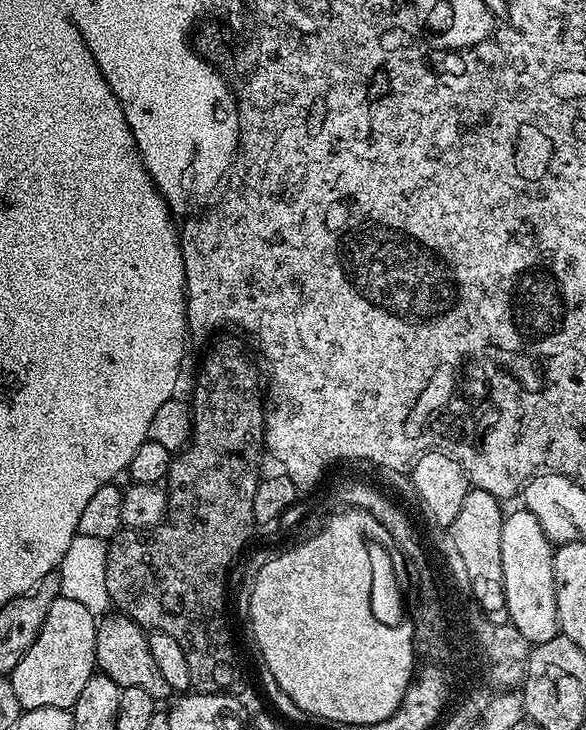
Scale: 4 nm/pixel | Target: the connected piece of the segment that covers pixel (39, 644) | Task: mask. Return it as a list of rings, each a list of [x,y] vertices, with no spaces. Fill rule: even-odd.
[[[64,595],[57,596],[54,602],[50,602],[50,614],[46,614],[46,622],[42,622],[42,630],[38,634],[38,638],[34,638],[34,646],[30,646],[30,650],[26,650],[26,654],[22,658],[22,662],[18,662],[18,666],[14,666],[14,670],[10,673],[12,689],[18,698],[21,709],[29,708],[67,708],[71,709],[78,702],[78,694],[82,694],[82,690],[86,686],[86,682],[90,682],[90,678],[97,671],[96,667],[96,629],[98,620],[90,610],[82,606],[81,602],[76,602]]]

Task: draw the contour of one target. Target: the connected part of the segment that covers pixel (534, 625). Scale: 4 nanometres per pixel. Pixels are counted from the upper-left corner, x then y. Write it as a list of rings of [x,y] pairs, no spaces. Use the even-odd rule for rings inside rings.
[[[527,508],[509,511],[502,522],[502,582],[507,623],[514,625],[532,646],[561,635],[554,598],[554,545],[546,538],[542,522]]]

